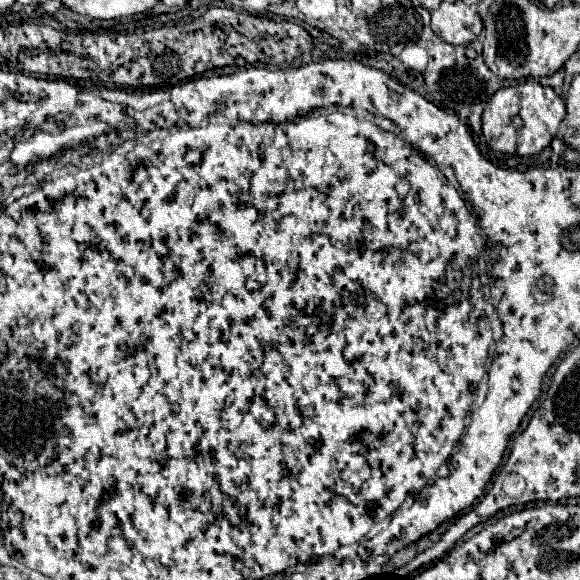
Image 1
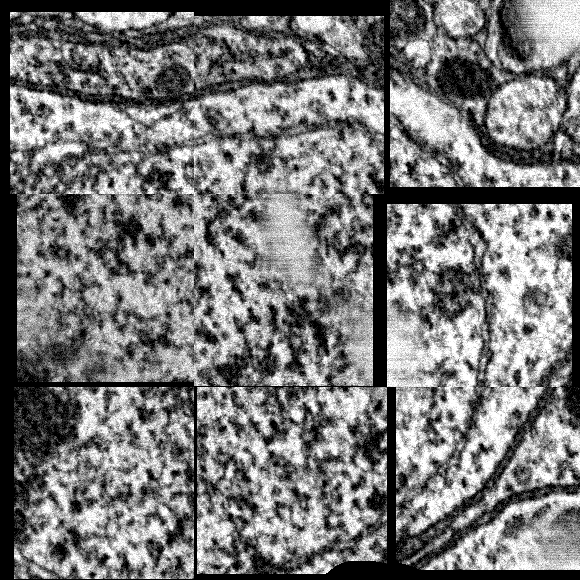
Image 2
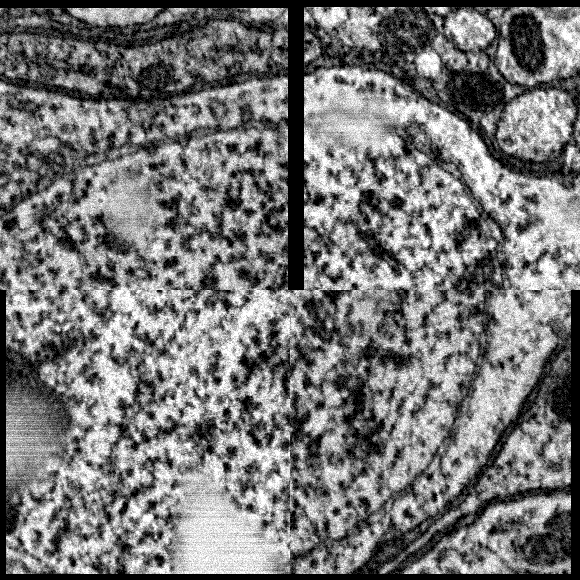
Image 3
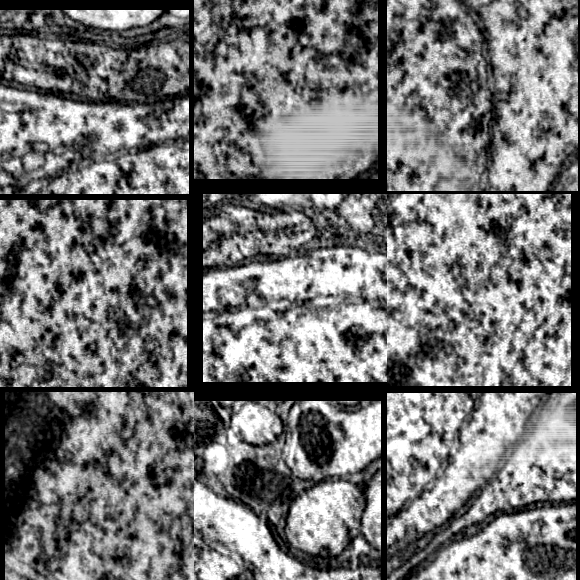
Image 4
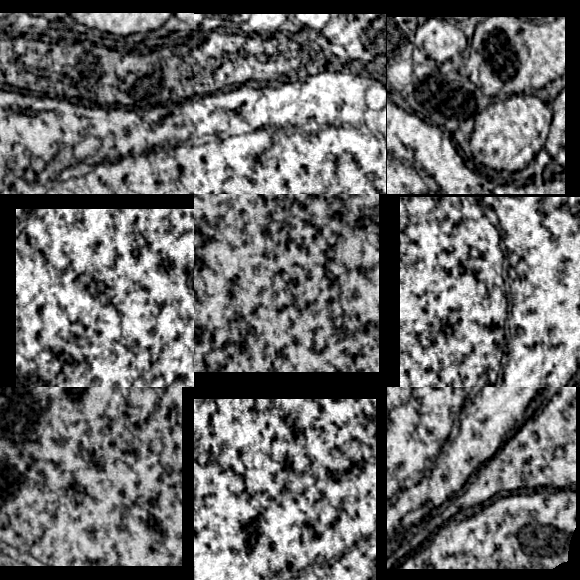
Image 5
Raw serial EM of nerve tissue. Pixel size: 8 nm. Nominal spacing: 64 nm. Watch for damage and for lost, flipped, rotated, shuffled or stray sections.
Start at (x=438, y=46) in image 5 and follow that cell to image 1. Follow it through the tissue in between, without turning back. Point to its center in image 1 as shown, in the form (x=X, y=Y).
(x=458, y=24)

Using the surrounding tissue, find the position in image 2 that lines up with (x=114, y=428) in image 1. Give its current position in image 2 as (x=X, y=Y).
(x=128, y=427)

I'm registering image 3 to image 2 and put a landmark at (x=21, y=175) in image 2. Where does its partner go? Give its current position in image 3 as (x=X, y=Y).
(x=9, y=170)

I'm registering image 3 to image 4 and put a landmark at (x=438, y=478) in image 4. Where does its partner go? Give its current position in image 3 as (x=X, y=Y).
(x=433, y=465)

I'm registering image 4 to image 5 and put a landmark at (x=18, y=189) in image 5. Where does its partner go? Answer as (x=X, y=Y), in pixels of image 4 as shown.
(x=13, y=185)

